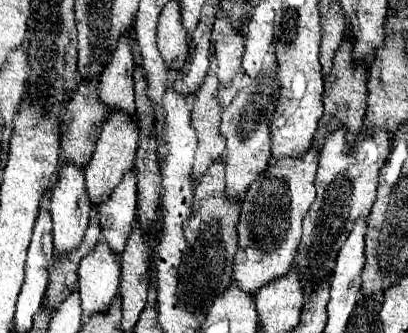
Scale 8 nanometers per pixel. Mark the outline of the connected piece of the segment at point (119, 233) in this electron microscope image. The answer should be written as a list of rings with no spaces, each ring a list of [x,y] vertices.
[[[134,171],[126,173],[122,183],[112,191],[112,197],[98,207],[98,223],[102,239],[114,255],[122,255],[136,219],[136,177]]]

